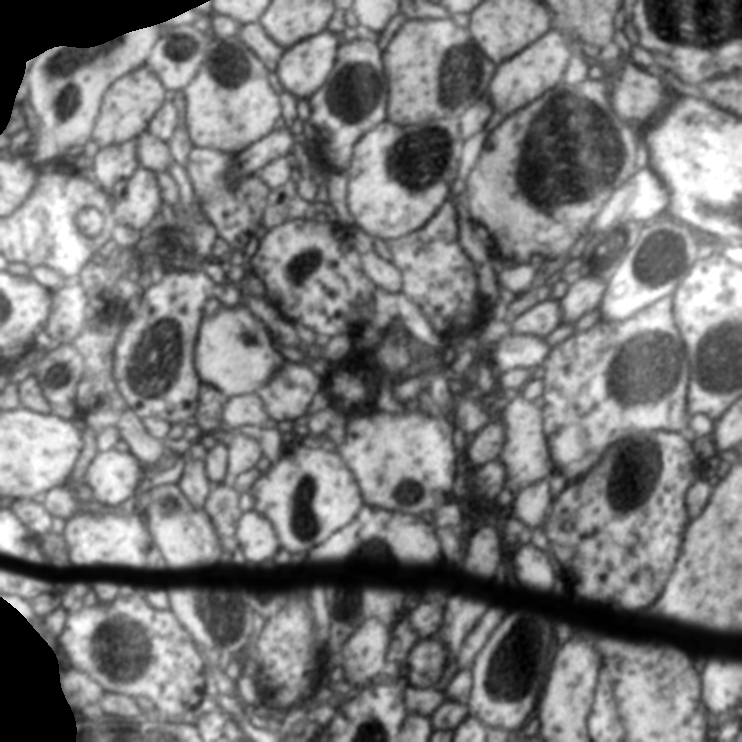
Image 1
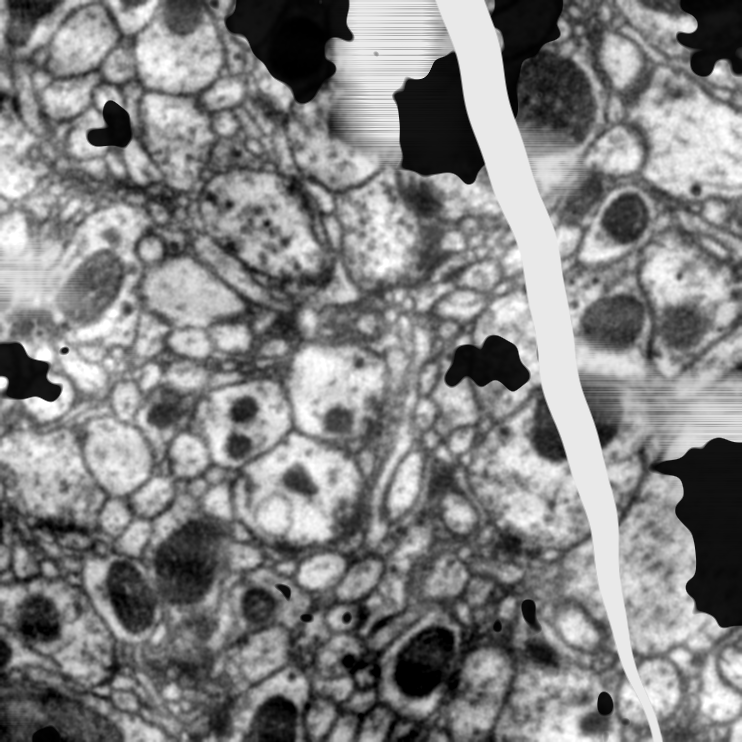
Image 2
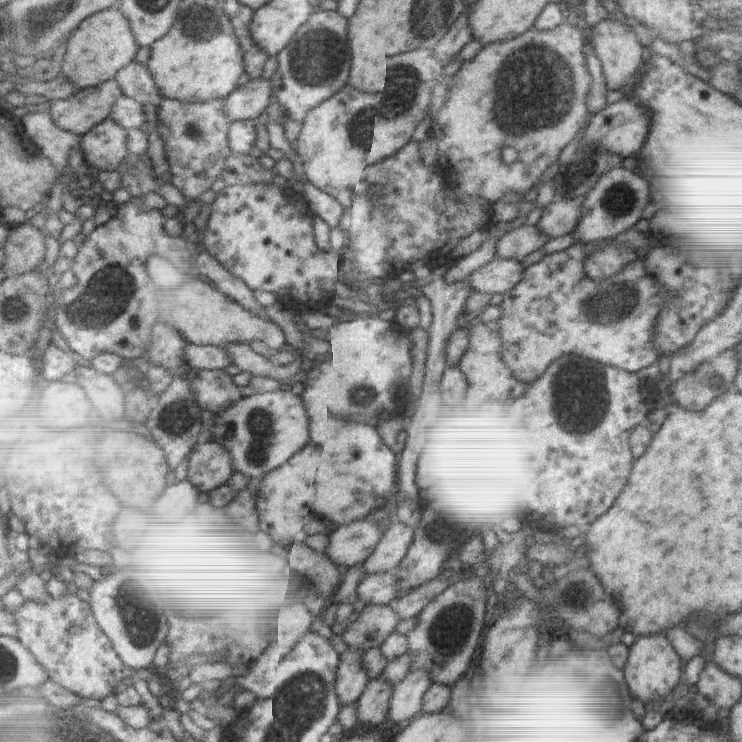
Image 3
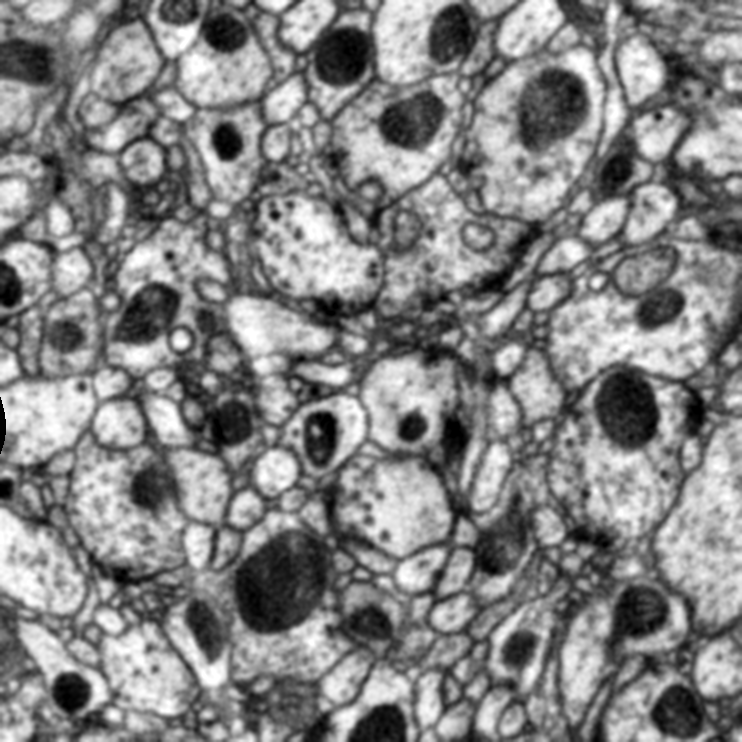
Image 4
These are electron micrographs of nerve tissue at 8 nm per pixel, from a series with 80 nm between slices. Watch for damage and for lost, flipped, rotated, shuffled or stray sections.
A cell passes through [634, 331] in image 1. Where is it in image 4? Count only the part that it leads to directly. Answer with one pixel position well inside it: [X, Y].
[672, 333]

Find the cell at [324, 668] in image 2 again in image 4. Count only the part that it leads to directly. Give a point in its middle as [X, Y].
[448, 649]

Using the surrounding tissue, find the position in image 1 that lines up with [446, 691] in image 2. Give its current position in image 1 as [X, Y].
[542, 685]

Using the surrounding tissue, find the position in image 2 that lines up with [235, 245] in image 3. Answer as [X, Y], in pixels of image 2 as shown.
[231, 229]

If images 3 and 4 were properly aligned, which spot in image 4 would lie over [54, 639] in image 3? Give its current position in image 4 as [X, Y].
[129, 661]

